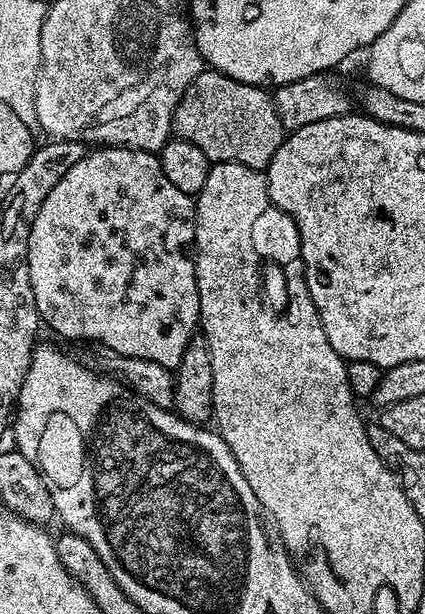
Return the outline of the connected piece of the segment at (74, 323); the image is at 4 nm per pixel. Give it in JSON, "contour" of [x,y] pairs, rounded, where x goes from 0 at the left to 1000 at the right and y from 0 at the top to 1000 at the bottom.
{"contour":[[[247,238],[219,241],[202,249],[186,267],[176,267],[120,306],[120,319],[101,326],[101,339],[92,339],[92,352],[82,352],[82,365],[73,365],[64,430],[73,450],[73,476],[82,476],[82,495],[96,510],[96,523],[118,531],[134,544],[153,550],[193,550],[200,557],[233,557],[240,565],[266,568],[273,578],[299,583],[334,583],[365,588],[398,604],[414,604],[431,586],[440,560],[466,542],[473,523],[468,502],[468,469],[464,467],[464,430],[449,412],[454,370],[459,366],[459,329],[447,318],[421,313],[393,287],[384,287],[379,259],[367,249],[346,244],[315,244],[299,238]]]}

